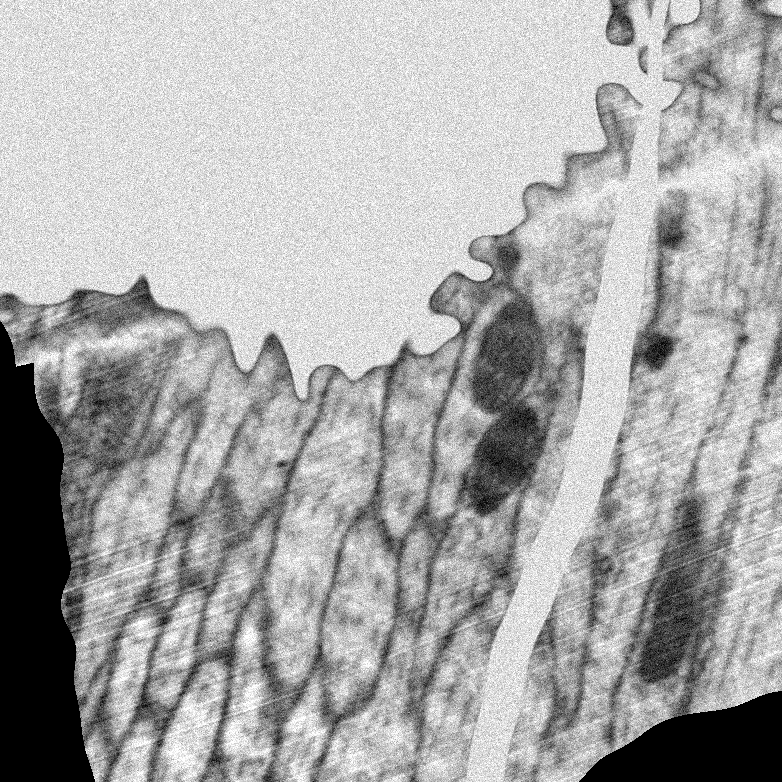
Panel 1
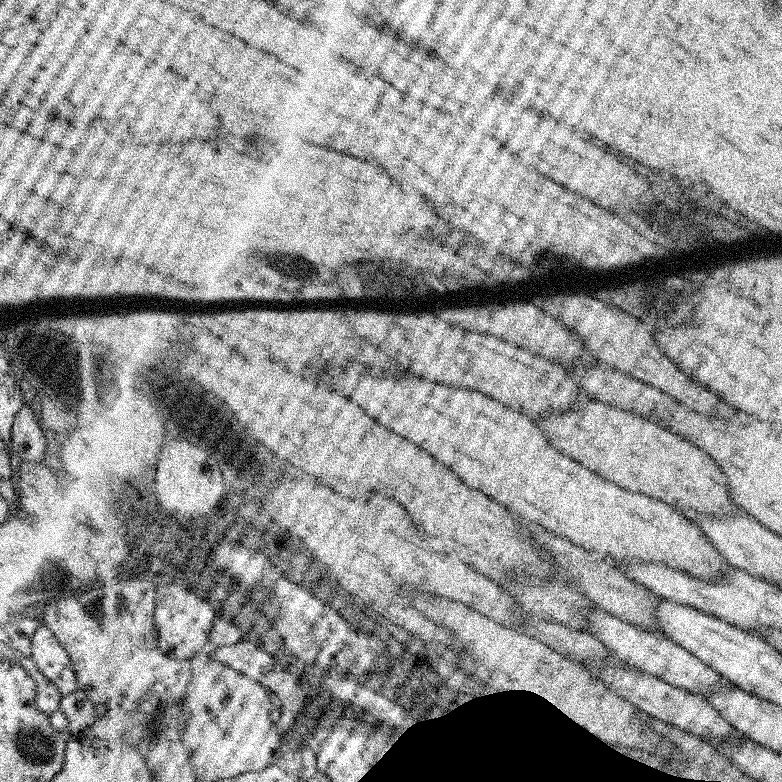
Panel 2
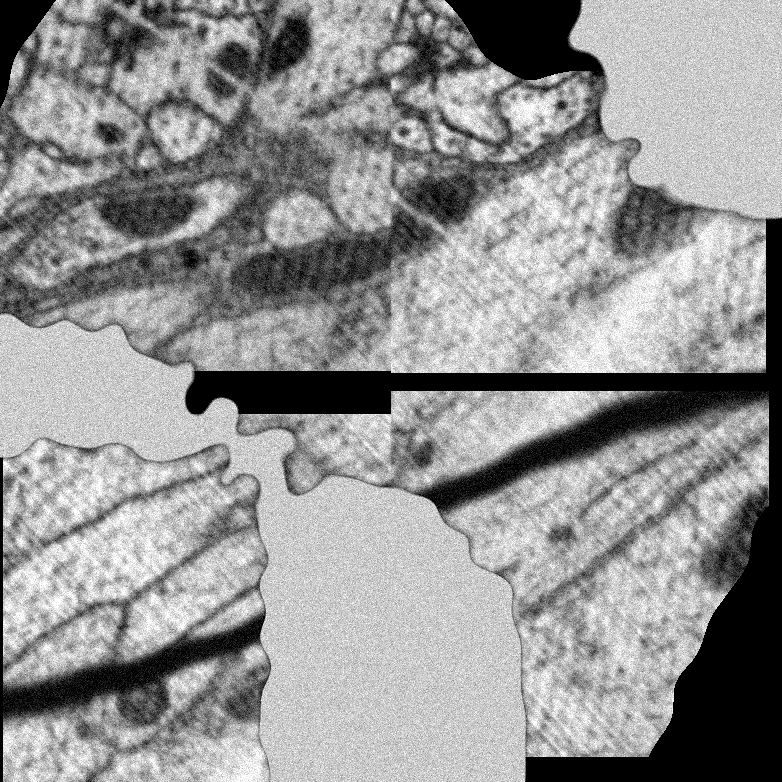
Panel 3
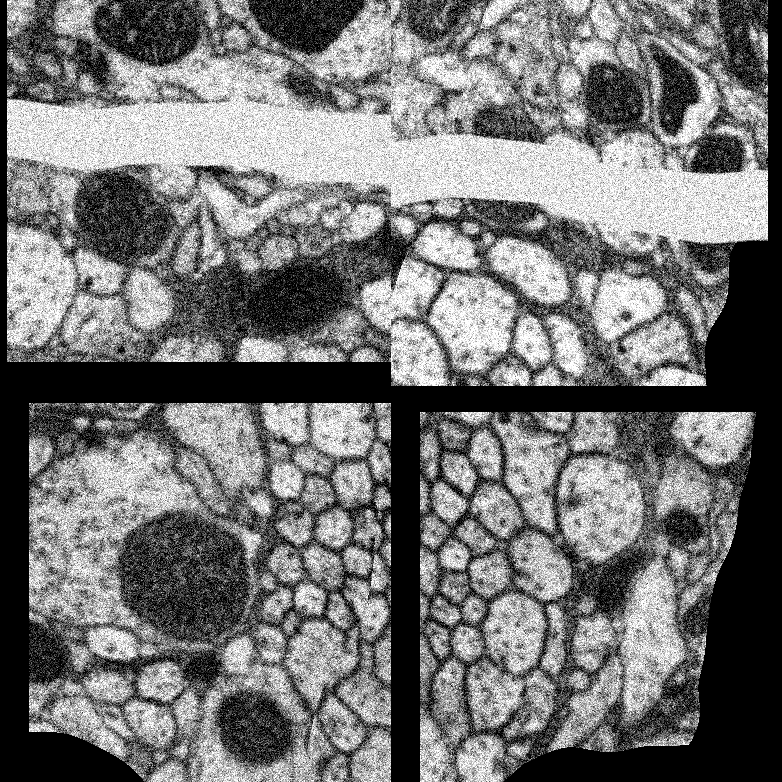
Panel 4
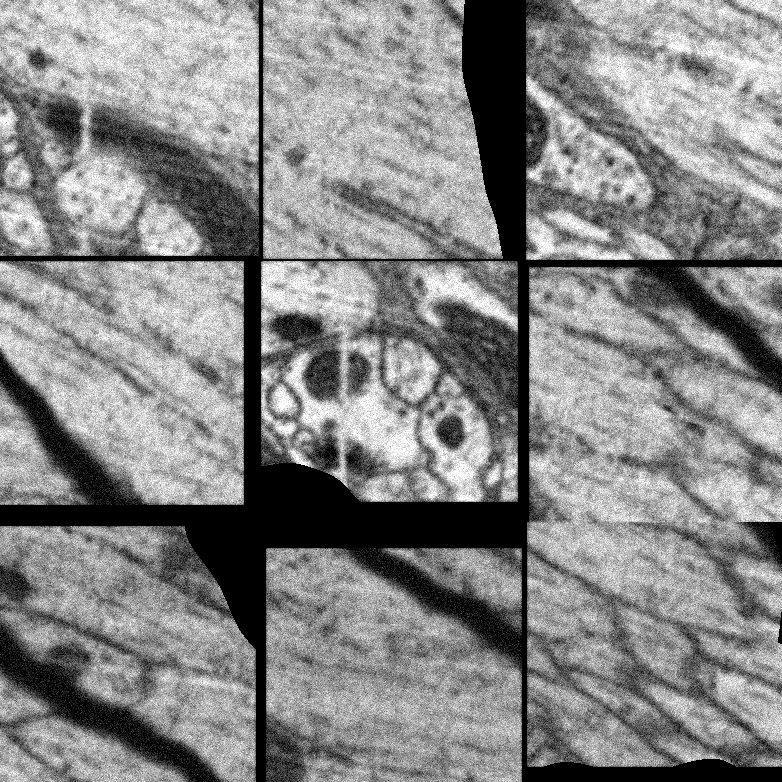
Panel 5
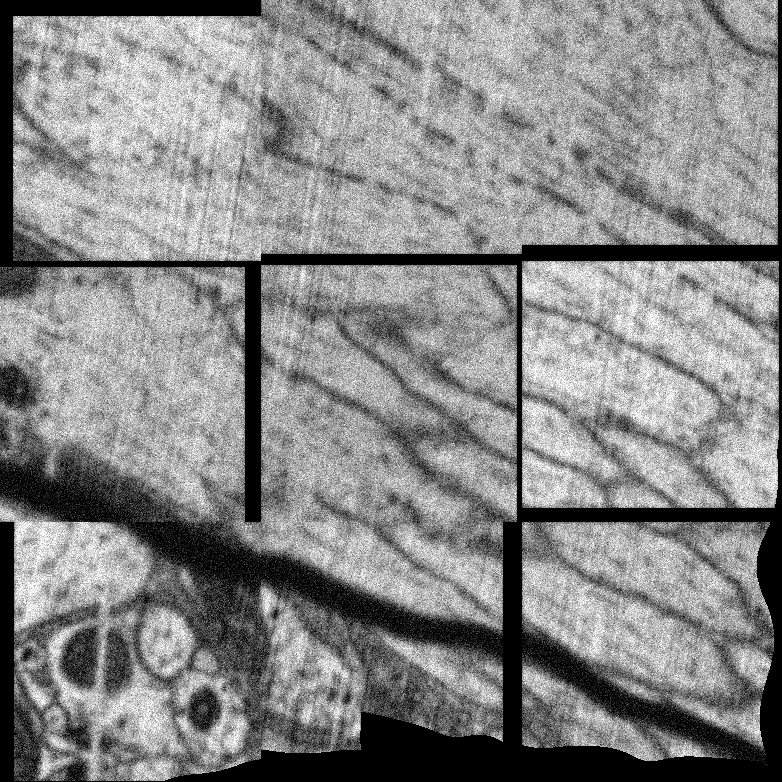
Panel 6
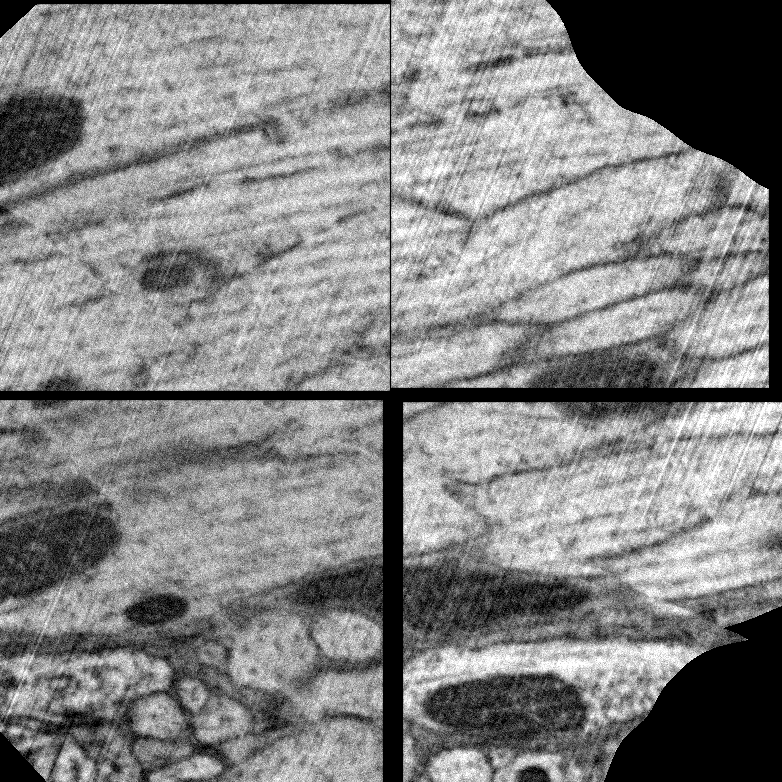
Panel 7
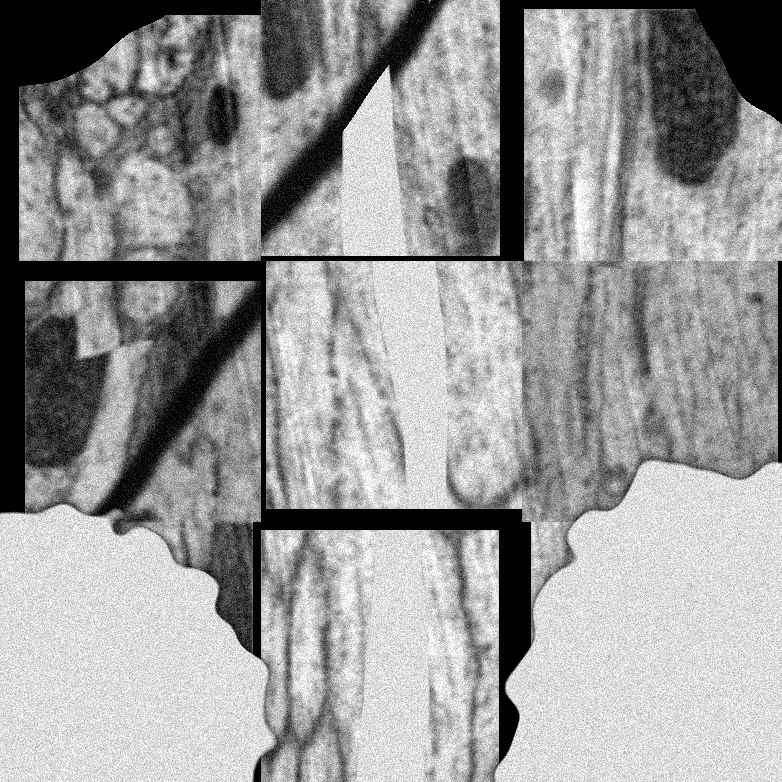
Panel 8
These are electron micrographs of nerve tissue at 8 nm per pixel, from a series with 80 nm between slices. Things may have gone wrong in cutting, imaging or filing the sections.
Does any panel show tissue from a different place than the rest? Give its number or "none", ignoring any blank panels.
4

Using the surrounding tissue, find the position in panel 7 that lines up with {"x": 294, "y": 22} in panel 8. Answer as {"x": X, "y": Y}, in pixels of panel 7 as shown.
{"x": 50, "y": 533}

